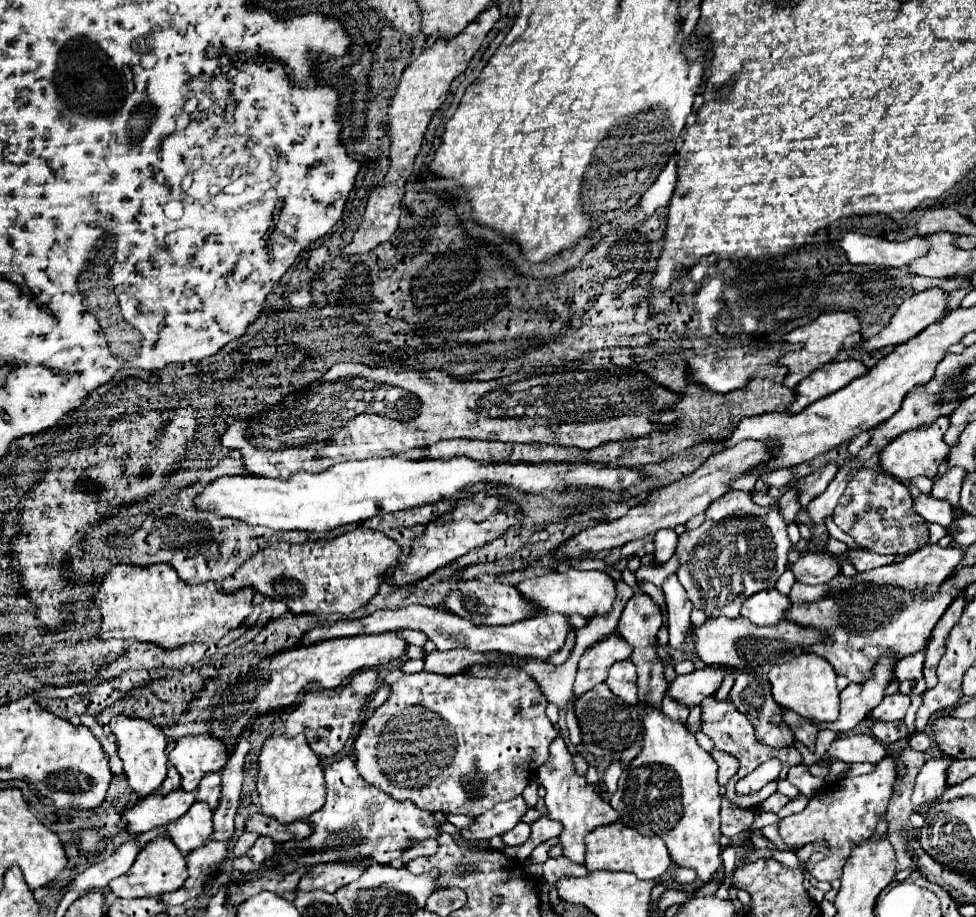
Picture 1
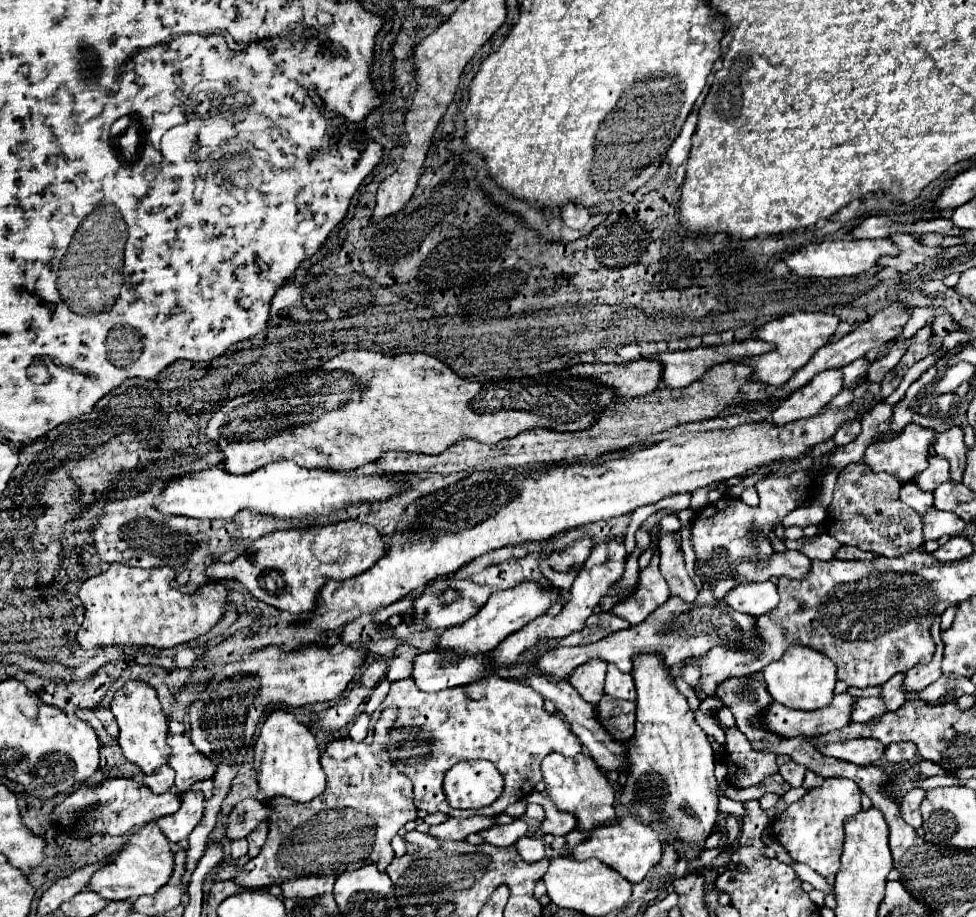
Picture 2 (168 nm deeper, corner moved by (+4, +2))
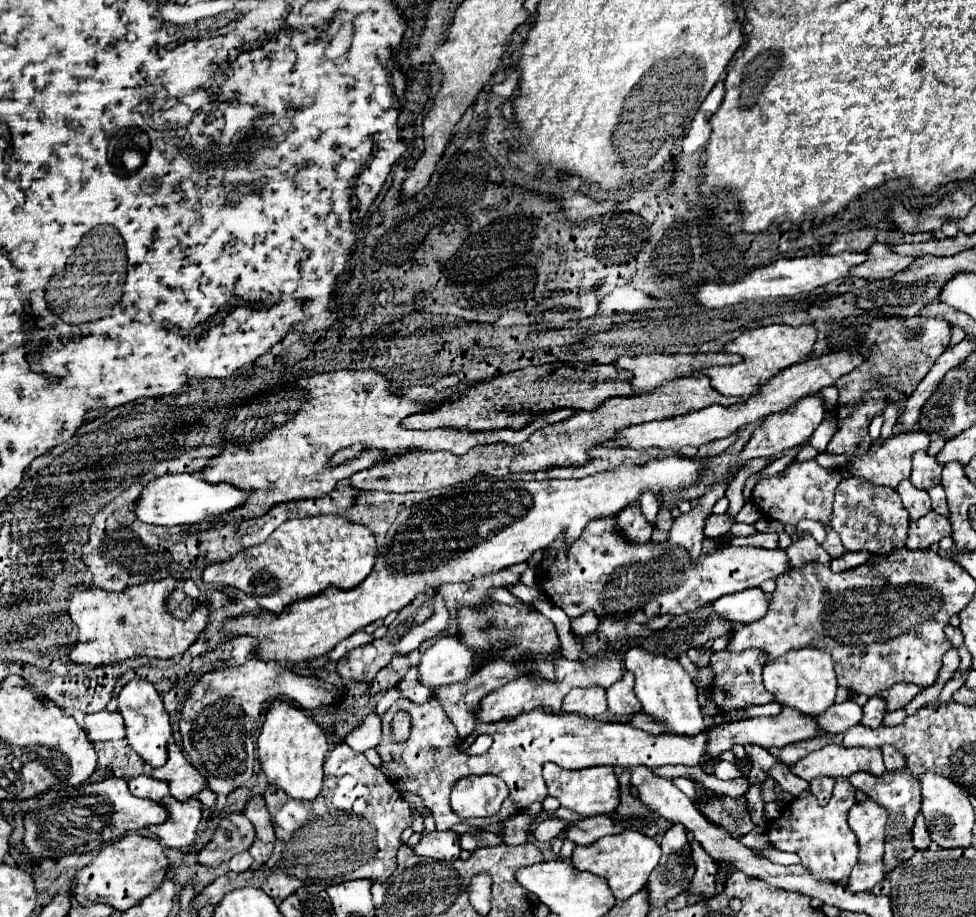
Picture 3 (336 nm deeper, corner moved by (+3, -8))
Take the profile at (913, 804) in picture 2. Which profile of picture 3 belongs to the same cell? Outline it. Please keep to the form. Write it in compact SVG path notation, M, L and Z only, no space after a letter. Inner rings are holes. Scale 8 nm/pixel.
M919 814L917 820L915 820L915 826L913 826L913 846L915 846L917 850L927 850L929 844L931 844L929 832L927 832L925 820L923 820L921 814Z

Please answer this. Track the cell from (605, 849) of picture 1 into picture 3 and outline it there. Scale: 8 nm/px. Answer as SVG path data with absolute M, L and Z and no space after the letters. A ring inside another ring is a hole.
M633 830L633 832L619 834L619 836L605 836L591 846L575 846L571 862L581 872L585 870L585 872L603 876L613 896L617 900L627 900L629 896L633 896L647 884L647 878L653 872L653 868L659 864L659 858L661 858L659 844L653 838L645 836L643 832Z

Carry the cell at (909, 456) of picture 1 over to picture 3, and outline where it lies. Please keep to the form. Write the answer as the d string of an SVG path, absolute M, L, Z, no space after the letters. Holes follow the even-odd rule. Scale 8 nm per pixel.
M903 432L881 442L875 452L855 456L849 462L851 476L863 476L873 484L897 488L911 474L911 454L929 448L929 434Z

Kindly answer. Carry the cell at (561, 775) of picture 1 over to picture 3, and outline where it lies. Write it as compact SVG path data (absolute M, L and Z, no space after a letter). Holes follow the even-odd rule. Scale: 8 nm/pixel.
M545 764L543 778L549 788L549 796L555 796L561 802L561 806L575 810L581 816L611 814L619 806L619 780L615 768L593 766L583 770L565 770L557 764Z

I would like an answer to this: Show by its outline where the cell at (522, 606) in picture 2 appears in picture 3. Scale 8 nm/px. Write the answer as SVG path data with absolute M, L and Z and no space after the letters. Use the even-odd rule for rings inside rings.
M457 636L437 640L419 662L419 682L427 688L461 682L473 676L473 654L457 642Z

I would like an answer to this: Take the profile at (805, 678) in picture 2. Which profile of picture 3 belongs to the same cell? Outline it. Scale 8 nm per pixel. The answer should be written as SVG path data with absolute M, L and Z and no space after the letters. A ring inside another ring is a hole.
M799 648L789 650L787 654L769 660L763 668L763 684L779 704L799 710L807 716L817 716L825 712L835 702L837 676L833 670L833 658L829 652L819 648Z

